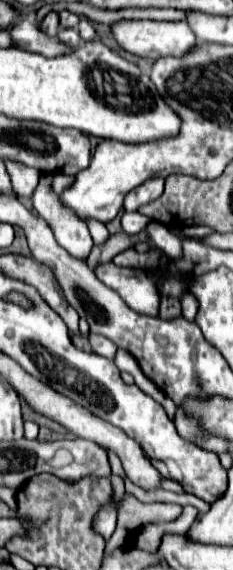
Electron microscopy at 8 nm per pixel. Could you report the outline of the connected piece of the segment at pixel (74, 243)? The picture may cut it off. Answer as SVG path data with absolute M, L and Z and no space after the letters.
M40 175L40 183L36 191L32 193L34 209L46 223L50 223L50 229L56 237L56 241L74 257L86 259L94 241L88 233L88 227L82 219L76 219L64 203L60 203L60 195L52 189L52 177L54 175Z

